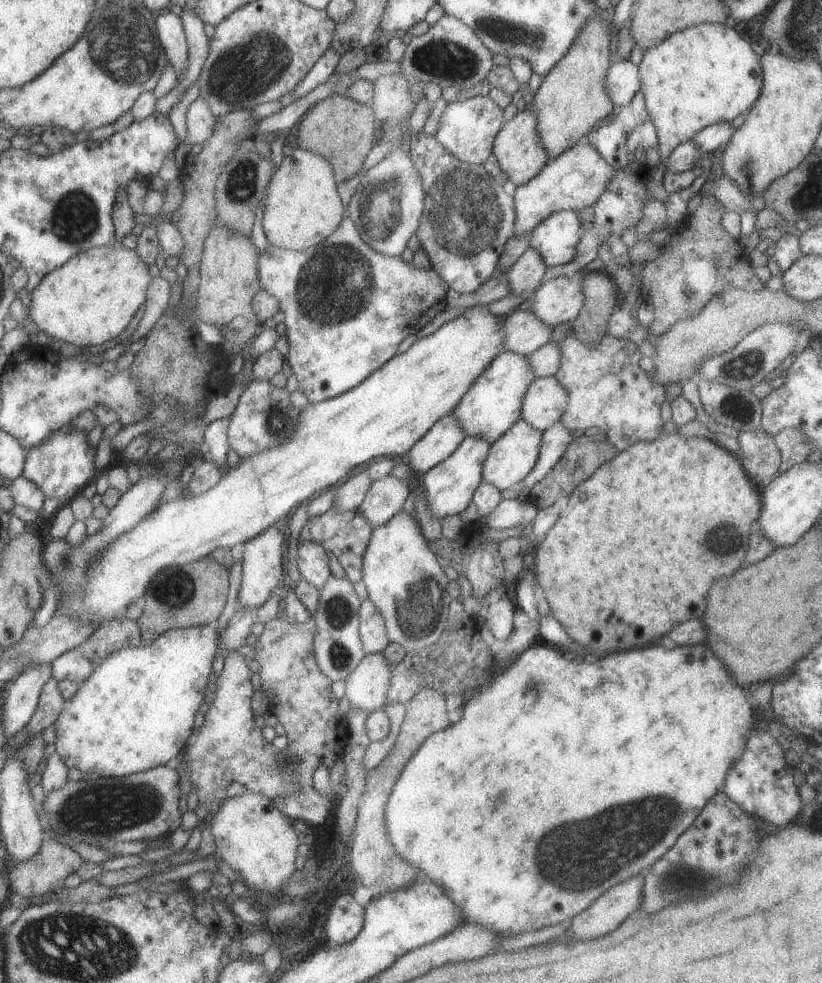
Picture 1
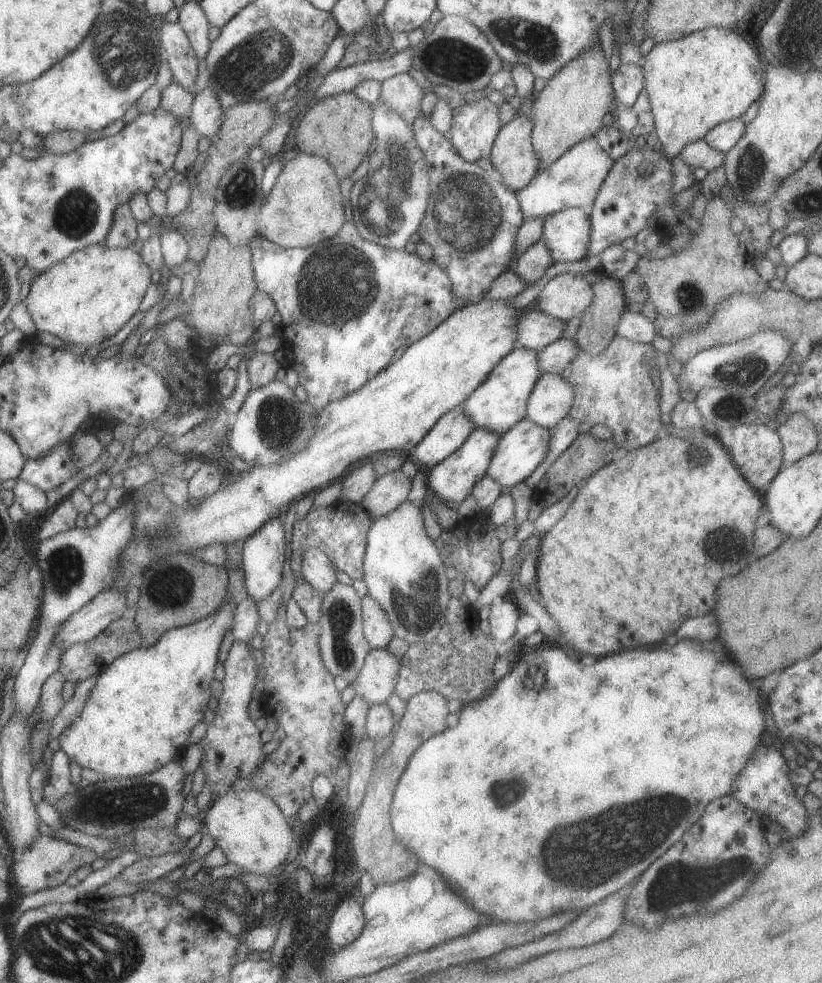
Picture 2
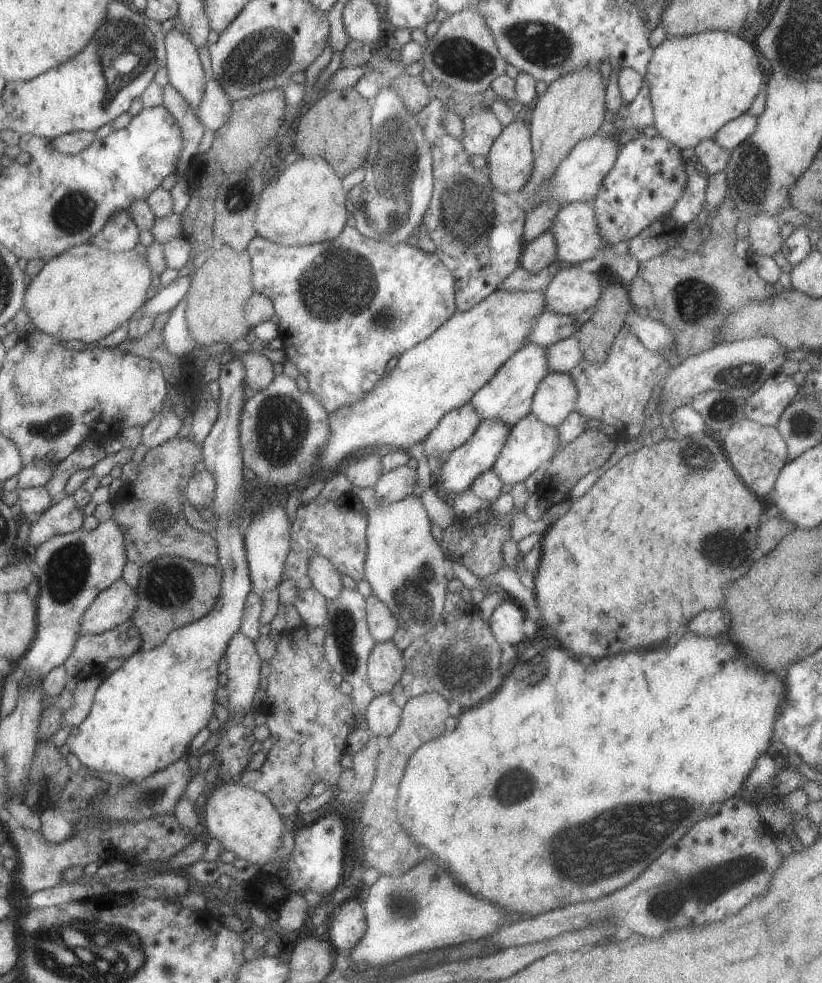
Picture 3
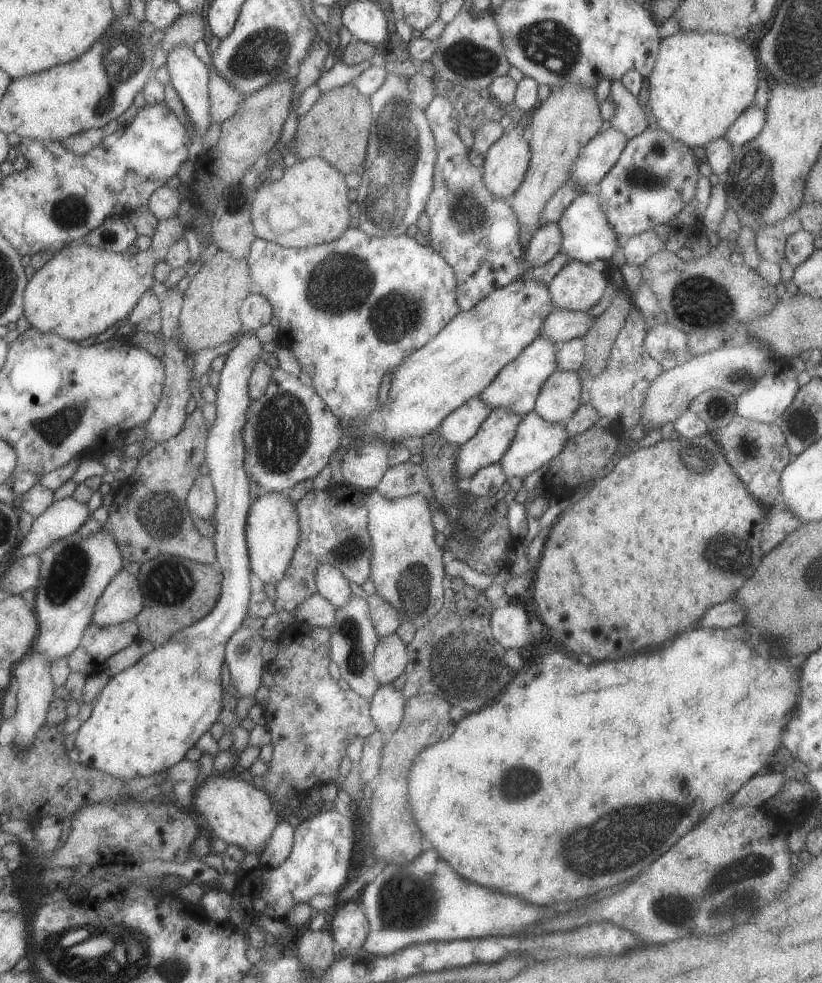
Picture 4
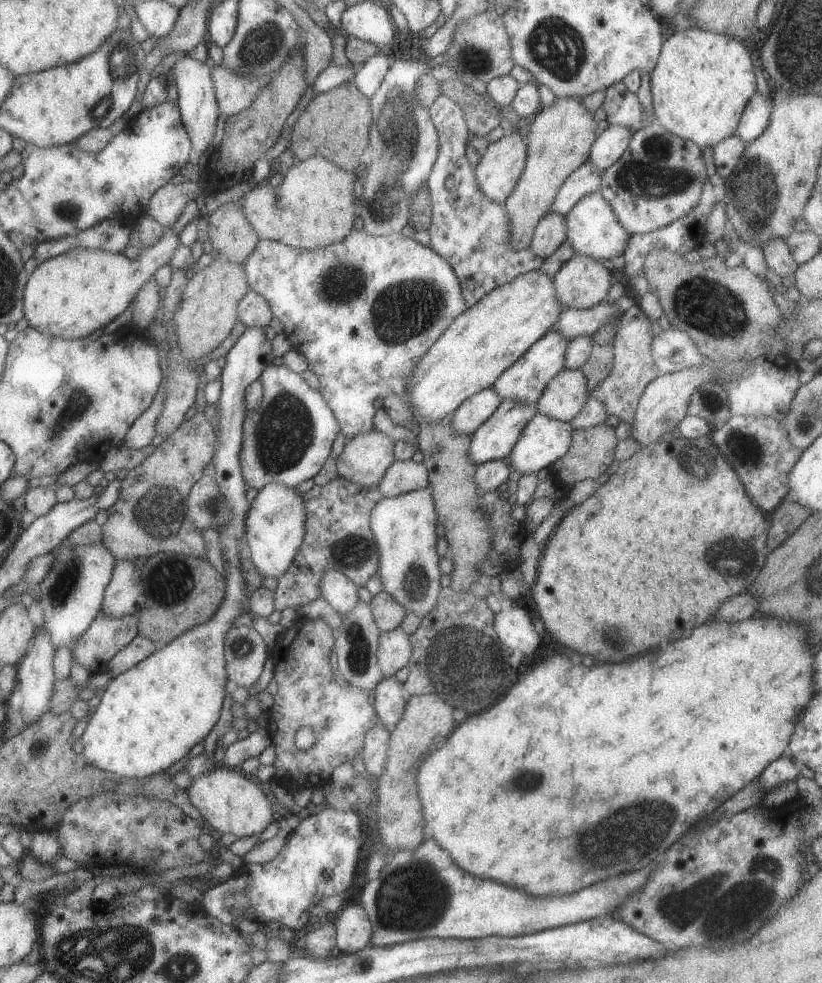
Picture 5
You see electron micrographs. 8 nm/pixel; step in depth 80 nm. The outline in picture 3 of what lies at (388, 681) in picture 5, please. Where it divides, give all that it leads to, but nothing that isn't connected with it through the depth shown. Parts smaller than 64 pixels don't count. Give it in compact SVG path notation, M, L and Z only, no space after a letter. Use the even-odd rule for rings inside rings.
M390 692L375 695L363 712L368 733L376 737L389 736L400 712L401 709L394 703Z

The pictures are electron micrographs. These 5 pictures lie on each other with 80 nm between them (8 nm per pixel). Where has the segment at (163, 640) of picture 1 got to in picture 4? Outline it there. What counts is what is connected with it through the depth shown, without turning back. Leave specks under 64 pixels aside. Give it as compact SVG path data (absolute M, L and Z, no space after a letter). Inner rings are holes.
M244 331L238 338L237 344L225 355L224 367L220 370L220 381L217 386L217 415L210 428L206 460L210 470L209 475L214 480L218 496L218 507L214 516L216 525L214 541L218 554L218 567L222 569L224 575L222 595L218 605L203 620L175 633L168 643L156 647L137 664L115 675L109 681L94 706L91 718L81 724L75 738L74 746L78 750L79 760L85 766L94 766L95 769L123 778L139 778L154 772L166 771L179 764L187 756L187 752L199 742L199 738L207 730L211 730L211 726L221 718L225 690L221 672L225 664L225 645L247 616L250 599L251 567L248 563L245 525L253 498L247 491L249 478L244 469L245 447L242 439L246 408L251 401L248 397L248 378L251 376L253 365L259 360L264 360L268 354L269 347L264 347L253 331Z

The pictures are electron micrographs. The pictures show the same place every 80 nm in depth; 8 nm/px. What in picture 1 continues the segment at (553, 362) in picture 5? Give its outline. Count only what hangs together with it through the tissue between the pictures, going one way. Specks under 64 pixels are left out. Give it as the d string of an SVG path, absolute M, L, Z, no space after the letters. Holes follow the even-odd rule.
M501 351L489 363L489 366L481 371L480 376L476 378L451 412L464 430L464 436L483 437L491 444L509 430L514 422L522 418L524 392L534 378L533 369L529 366L526 357L513 351Z

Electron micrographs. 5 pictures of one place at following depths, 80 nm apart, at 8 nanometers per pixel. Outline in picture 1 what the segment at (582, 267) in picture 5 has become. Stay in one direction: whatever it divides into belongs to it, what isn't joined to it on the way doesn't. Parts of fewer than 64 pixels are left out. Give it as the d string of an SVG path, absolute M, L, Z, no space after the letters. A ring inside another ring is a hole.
M562 276L541 283L524 307L551 328L573 321L584 303L581 282L577 277Z

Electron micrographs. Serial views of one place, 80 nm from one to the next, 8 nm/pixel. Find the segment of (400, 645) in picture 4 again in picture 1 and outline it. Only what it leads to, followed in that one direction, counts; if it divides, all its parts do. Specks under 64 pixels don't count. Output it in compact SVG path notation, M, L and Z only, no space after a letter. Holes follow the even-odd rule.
M383 653L366 654L344 680L344 696L349 706L368 712L383 708L392 666Z

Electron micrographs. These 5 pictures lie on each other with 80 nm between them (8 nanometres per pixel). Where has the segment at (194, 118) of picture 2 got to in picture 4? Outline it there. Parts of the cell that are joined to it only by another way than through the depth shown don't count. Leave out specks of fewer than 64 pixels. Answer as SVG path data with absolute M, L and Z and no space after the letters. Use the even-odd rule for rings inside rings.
M212 66L210 85L213 123L223 124L237 112L237 109L249 95L242 93L236 86L233 86L233 83L230 83L215 66Z

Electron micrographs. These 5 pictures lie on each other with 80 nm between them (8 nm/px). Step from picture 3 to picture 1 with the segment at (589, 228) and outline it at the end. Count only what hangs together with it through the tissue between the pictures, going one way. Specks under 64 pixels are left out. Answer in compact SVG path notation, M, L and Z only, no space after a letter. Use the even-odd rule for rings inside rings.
M574 210L551 213L532 228L530 248L541 255L546 266L565 264L574 259L583 230Z

